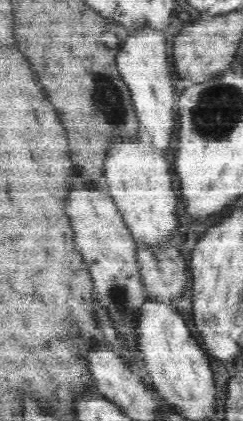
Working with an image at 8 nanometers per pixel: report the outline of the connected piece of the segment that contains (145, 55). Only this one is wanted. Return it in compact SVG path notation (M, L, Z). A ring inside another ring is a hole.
M130 32L123 51L119 53L119 73L129 83L129 89L135 103L135 113L138 121L145 127L151 138L151 147L157 151L167 153L171 141L177 139L179 113L175 96L175 81L173 81L173 67L167 55L167 43L163 33Z

